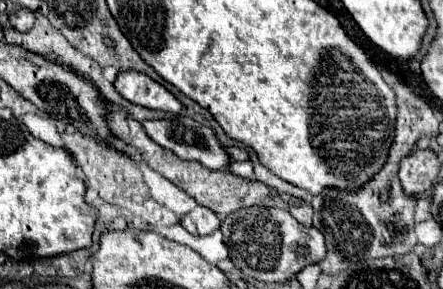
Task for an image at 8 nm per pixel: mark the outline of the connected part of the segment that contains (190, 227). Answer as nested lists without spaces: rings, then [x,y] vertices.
[[[196,207],[182,217],[182,227],[192,235],[210,235],[220,229],[220,219],[206,207]]]

